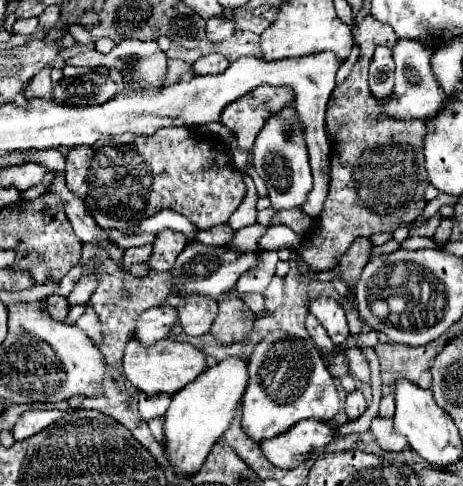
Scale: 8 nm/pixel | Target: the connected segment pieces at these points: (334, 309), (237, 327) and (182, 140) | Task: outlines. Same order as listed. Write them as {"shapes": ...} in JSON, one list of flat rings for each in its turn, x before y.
{"shapes":[[[310,298,308,302,308,312,312,316,318,318,318,322,326,328,328,336,336,342,336,344,344,344,350,330,348,330,348,322,346,322,346,314,344,308,338,300,334,298]],[[228,292,218,298,218,316,210,332,222,342,238,342,252,332,254,320,256,314,250,314,250,308,242,302,242,298,234,292]],[[164,128,152,138,128,136,106,138,96,148,72,148,66,154,66,182,68,188,80,196,94,218,104,230,134,232,136,226,154,216,160,210,174,210,186,216,196,228,212,228,228,222,230,214,240,206,246,190,242,176,232,168,232,154,228,146,208,146,208,142,196,142,188,128]]]}

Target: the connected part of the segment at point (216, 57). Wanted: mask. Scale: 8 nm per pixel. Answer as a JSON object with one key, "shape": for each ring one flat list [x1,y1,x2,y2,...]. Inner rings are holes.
{"shape":[[206,54,206,56,198,58,198,60,192,64,192,70,194,70,196,74,206,76,206,74,220,74,220,72,224,72,228,66,230,66,230,64,228,64,228,60,226,60,222,54]]}

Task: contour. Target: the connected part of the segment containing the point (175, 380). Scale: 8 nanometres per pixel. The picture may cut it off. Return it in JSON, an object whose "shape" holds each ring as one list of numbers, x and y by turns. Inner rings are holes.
{"shape":[[164,338,152,346,142,346,138,340,130,340,124,350,124,372,126,378,144,394,156,396,156,394,176,394,186,384,194,382,204,370,208,370,208,360,204,352,188,342,176,342,170,338]]}

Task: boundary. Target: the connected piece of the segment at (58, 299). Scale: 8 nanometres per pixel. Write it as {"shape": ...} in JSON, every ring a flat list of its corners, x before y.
{"shape":[[50,296,48,298,48,312,54,320,66,320,68,310,70,310,70,306,68,306,66,298,62,298,62,296]]}

